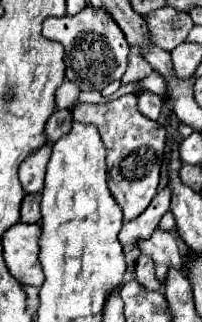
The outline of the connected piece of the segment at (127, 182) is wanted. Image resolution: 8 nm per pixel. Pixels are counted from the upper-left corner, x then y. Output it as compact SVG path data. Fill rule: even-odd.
M123 95L109 103L79 103L73 109L75 121L93 121L99 127L103 143L107 147L107 175L109 191L123 211L123 221L139 217L151 203L159 185L159 171L165 151L167 131L157 121L147 119L137 109L135 95Z

